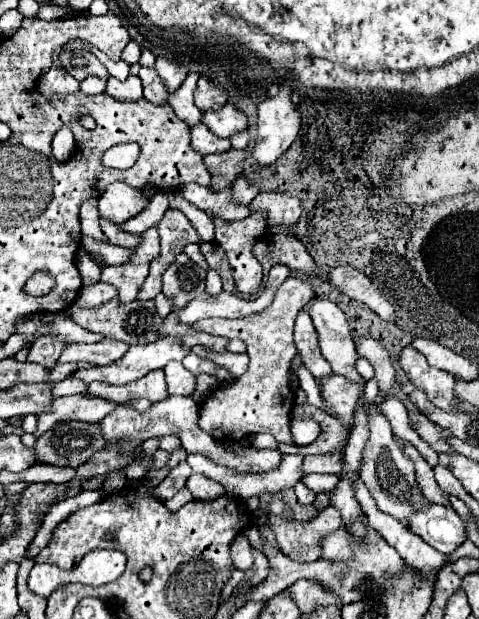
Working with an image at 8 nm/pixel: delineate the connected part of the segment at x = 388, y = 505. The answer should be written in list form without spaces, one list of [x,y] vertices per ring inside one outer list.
[[[368,403],[366,413],[368,413],[370,437],[368,437],[366,447],[364,447],[360,479],[368,487],[370,495],[376,499],[380,511],[394,515],[402,523],[408,523],[408,517],[412,515],[412,511],[420,509],[426,503],[426,499],[420,495],[420,489],[416,487],[412,461],[400,451],[400,443],[396,441],[396,437],[392,433],[390,421],[378,411],[378,407],[374,403]]]

